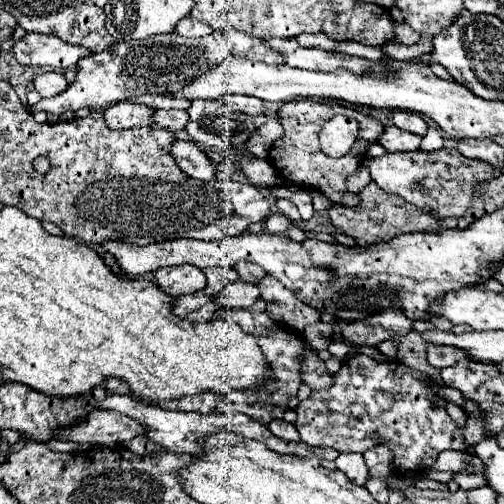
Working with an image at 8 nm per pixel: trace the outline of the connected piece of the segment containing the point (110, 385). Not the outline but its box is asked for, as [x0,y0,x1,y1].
[105,379,131,395]

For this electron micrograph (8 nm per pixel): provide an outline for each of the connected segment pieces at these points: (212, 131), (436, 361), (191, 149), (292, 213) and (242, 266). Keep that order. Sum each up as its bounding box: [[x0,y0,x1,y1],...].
[[185,101,255,151],[427,343,469,369],[171,139,215,181],[277,199,301,221],[233,263,265,285]]

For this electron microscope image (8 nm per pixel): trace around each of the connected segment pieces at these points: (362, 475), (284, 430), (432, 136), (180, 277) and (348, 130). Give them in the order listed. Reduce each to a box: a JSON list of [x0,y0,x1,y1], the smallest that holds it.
[[335,453,369,485],[267,419,299,441],[419,127,443,151],[155,263,205,295],[319,115,359,157]]

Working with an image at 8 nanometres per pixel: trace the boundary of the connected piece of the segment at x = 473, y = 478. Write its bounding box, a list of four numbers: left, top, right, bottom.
[453,473,487,491]

